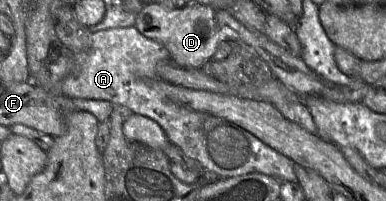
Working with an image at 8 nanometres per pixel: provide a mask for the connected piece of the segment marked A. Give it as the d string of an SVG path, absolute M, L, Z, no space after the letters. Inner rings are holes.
M133 26L97 31L92 34L90 48L81 53L73 53L74 66L60 85L60 91L68 98L108 101L113 105L124 106L133 114L155 121L168 140L179 148L188 158L198 161L203 168L222 178L229 178L258 172L278 178L282 182L298 182L295 162L262 142L239 125L209 113L197 112L168 100L152 87L156 78L156 65L169 60L168 50L159 42L148 39Z

